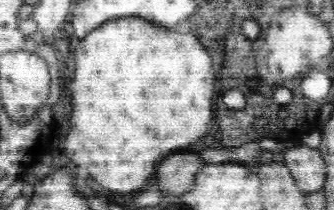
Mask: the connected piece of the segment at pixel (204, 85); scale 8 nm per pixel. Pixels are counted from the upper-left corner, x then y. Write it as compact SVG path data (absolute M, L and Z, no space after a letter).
M123 17L104 22L85 38L73 41L72 55L76 65L69 84L73 92L73 122L65 140L65 152L77 167L87 168L103 188L121 194L139 190L165 156L203 138L211 120L214 122L213 62L193 34L157 28L141 17Z

